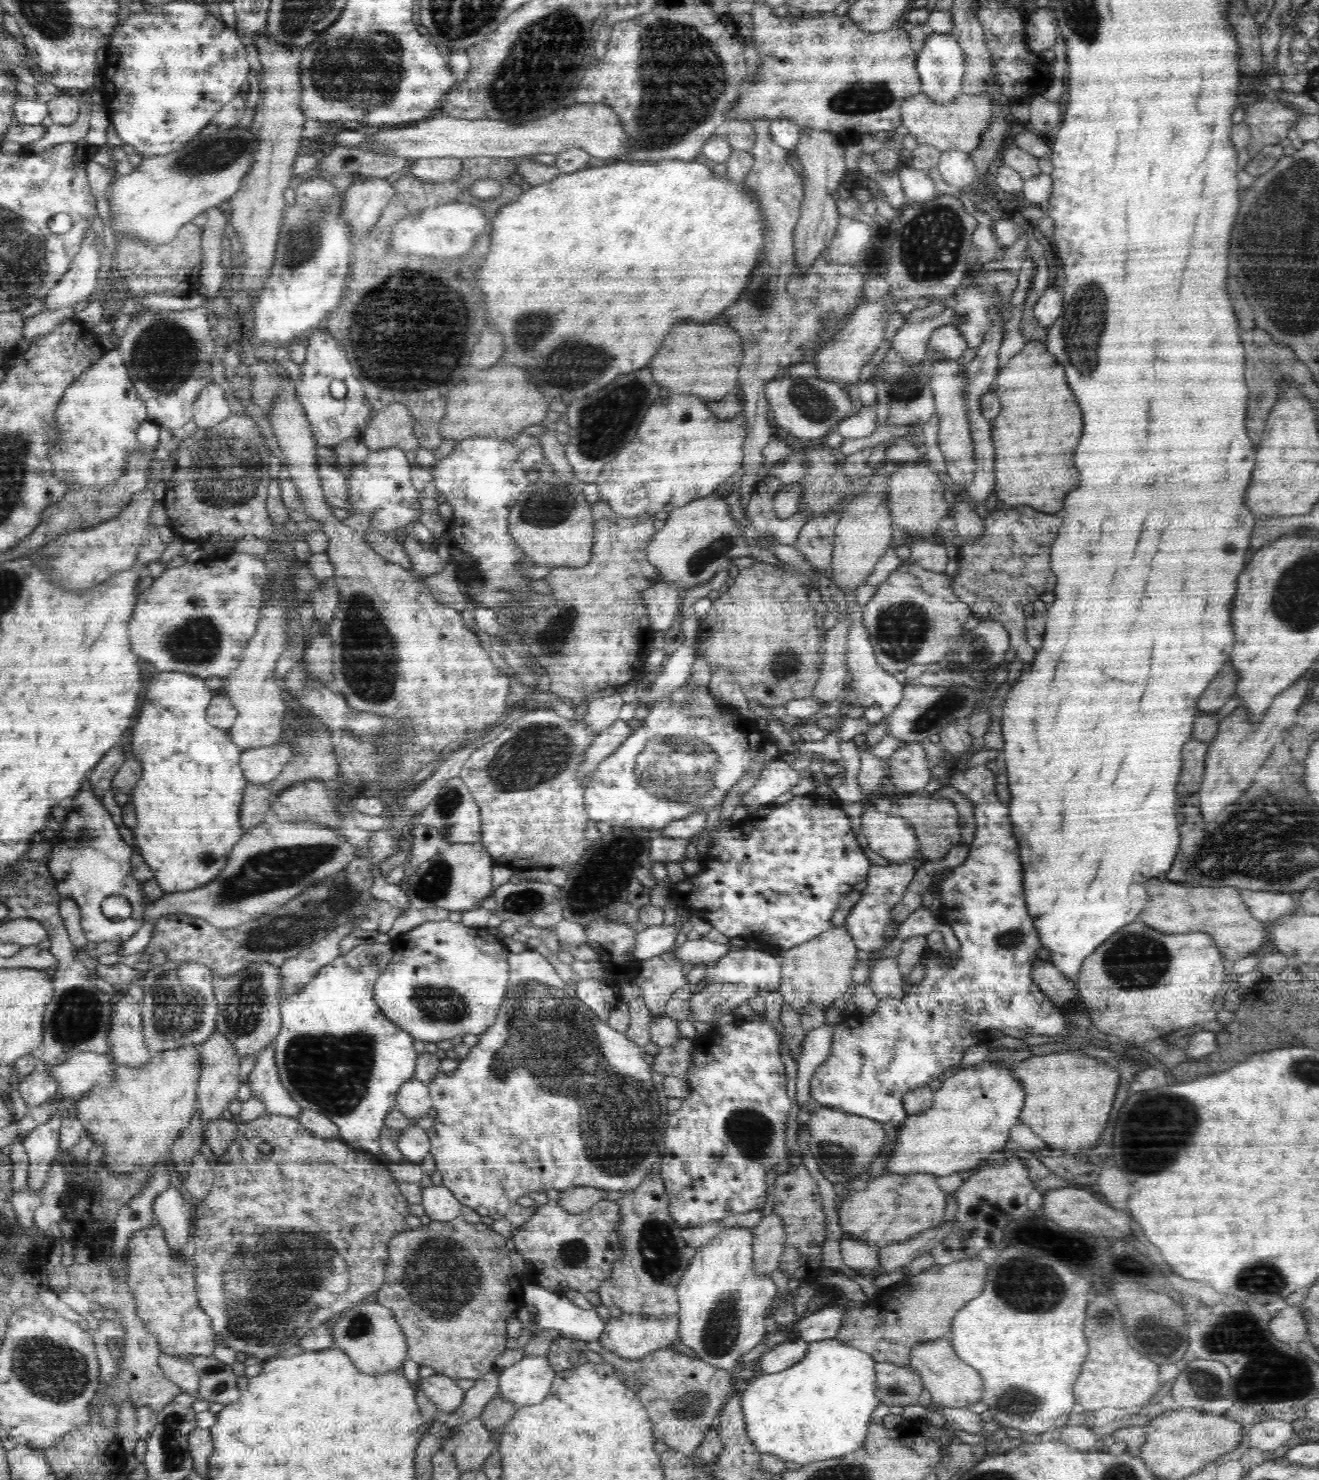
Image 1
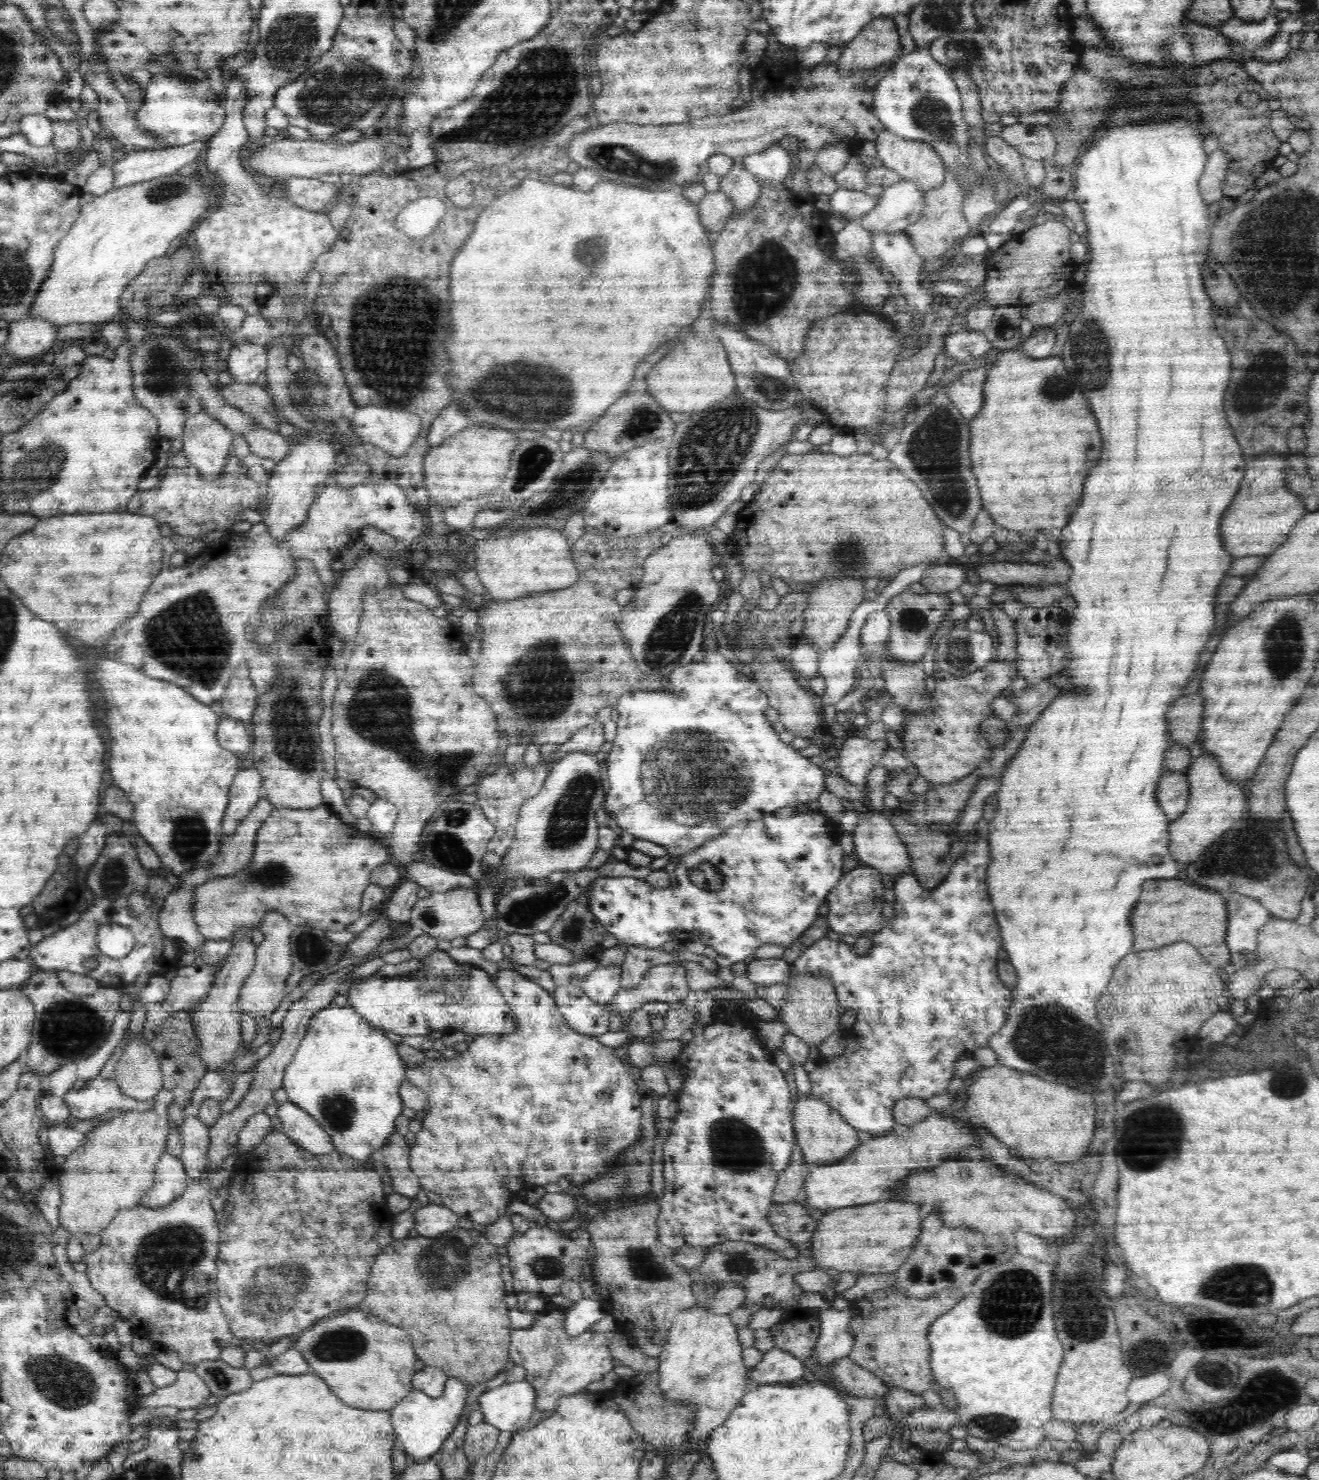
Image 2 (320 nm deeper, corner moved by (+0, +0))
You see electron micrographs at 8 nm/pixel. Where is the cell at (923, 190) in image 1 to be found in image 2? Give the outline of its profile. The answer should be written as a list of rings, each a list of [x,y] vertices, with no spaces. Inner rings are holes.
[[[844,188],[836,189],[829,197],[832,214],[850,220],[859,220],[879,201],[879,196],[868,196],[862,190]]]

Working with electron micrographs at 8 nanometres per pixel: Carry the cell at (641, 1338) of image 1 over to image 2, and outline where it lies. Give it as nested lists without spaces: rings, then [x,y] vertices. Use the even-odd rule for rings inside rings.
[[[554,1308],[548,1314],[540,1313],[528,1328],[511,1330],[509,1360],[514,1366],[524,1368],[524,1379],[535,1389],[537,1417],[554,1410],[562,1396],[581,1392],[588,1384],[600,1380],[617,1364],[608,1349],[606,1333],[588,1329],[578,1336],[570,1336],[564,1331],[564,1316],[563,1308]]]

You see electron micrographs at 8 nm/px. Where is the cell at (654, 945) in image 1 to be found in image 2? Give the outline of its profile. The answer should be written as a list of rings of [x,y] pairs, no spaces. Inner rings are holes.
[[[622,966],[599,967],[582,978],[579,988],[592,1002],[605,1004],[610,1002],[621,988]]]

